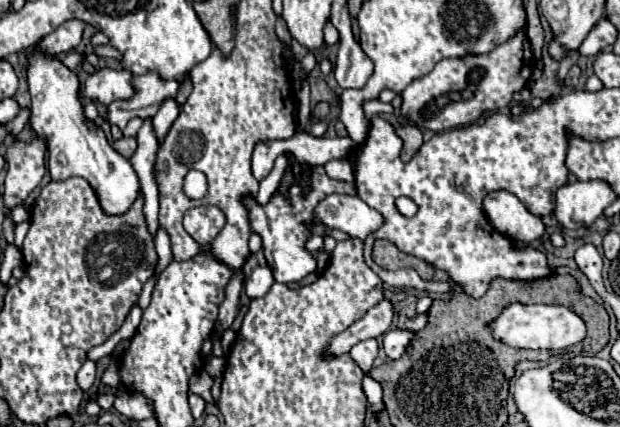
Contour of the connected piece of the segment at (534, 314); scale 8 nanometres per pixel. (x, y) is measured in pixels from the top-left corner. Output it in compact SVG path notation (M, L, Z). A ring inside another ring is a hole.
M524 305L506 306L498 318L488 322L492 336L508 346L532 348L532 350L560 350L572 344L578 344L586 336L586 324L580 317L564 306L558 305Z

